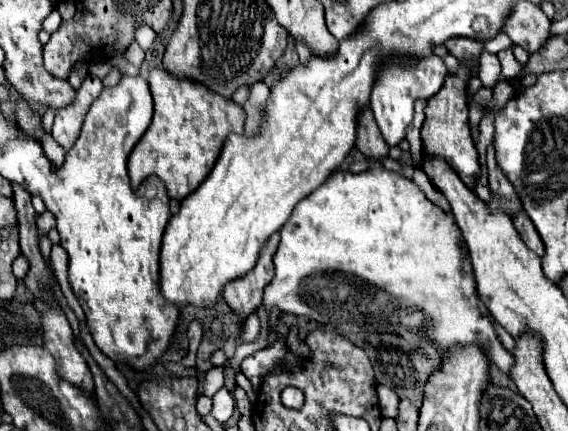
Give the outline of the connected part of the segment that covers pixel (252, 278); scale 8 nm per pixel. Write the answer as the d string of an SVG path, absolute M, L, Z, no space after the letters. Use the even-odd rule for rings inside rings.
M274 234L266 246L260 252L260 258L256 262L256 266L242 278L226 284L226 290L222 292L226 304L242 318L246 318L248 314L252 314L260 304L262 304L262 294L264 288L268 286L268 282L274 276L274 264L272 264L272 256L278 248L278 234Z

